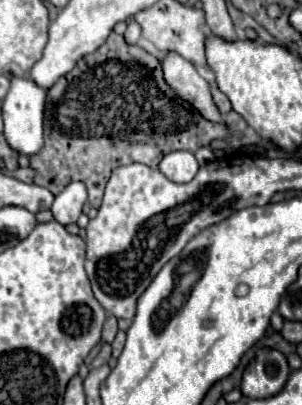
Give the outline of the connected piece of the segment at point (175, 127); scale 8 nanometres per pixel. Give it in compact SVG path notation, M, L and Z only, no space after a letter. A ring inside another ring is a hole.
M110 33L100 49L82 57L70 73L62 75L52 85L50 91L44 115L44 147L30 155L30 167L36 171L34 183L58 195L70 181L84 181L88 187L88 201L96 209L102 203L104 187L116 167L144 163L156 169L160 159L170 151L186 149L194 153L202 145L210 145L210 141L226 139L230 135L224 123L204 119L190 103L176 97L176 93L164 83L160 61L154 55L146 53L138 45L126 45L124 37L116 33Z

